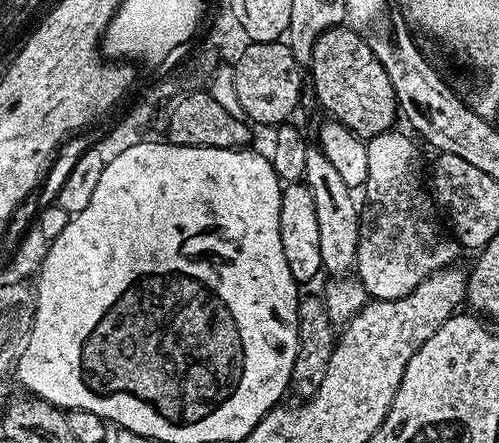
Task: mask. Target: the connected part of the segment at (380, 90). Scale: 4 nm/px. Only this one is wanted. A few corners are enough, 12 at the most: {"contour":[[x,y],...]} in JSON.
{"contour":[[345,25],[326,29],[316,99],[365,141],[393,130],[394,86]]}

